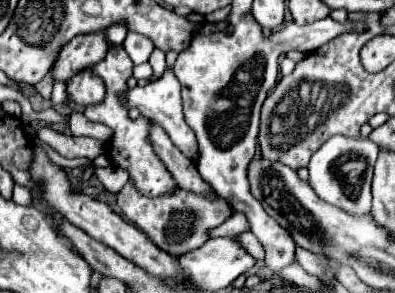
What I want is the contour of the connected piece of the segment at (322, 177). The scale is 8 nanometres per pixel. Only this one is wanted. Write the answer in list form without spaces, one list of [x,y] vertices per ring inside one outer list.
[[[335,135],[321,145],[309,163],[309,183],[313,191],[327,203],[345,209],[353,215],[367,215],[371,211],[371,179],[377,161],[377,145],[369,139],[349,139]]]

